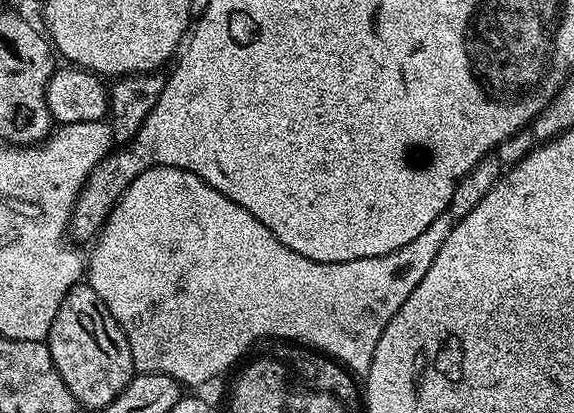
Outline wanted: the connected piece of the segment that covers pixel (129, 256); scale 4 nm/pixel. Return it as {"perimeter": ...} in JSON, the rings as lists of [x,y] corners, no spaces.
{"perimeter":[[[152,167],[139,177],[135,177],[133,184],[121,194],[121,200],[113,206],[109,218],[96,236],[92,244],[93,252],[87,255],[87,286],[95,289],[95,293],[99,293],[111,317],[115,317],[115,321],[123,329],[127,337],[127,345],[131,345],[134,368],[138,372],[166,374],[177,379],[182,385],[190,383],[191,386],[197,387],[200,383],[223,374],[256,339],[261,339],[264,335],[274,335],[277,339],[298,339],[301,345],[317,347],[313,349],[337,360],[342,368],[350,367],[354,371],[350,371],[354,376],[364,377],[369,374],[371,357],[375,357],[375,345],[379,345],[379,337],[383,337],[383,329],[387,329],[387,321],[391,321],[391,317],[399,313],[399,305],[403,305],[403,301],[411,297],[411,289],[415,289],[415,285],[423,281],[423,273],[431,269],[431,261],[435,261],[435,253],[439,253],[443,241],[447,241],[447,233],[451,233],[454,222],[453,216],[448,213],[435,217],[435,221],[431,221],[431,225],[427,225],[427,229],[423,229],[423,233],[419,233],[415,241],[403,245],[403,249],[395,249],[395,253],[367,257],[359,261],[320,263],[303,257],[303,253],[295,253],[295,249],[287,249],[287,245],[283,245],[283,241],[279,241],[279,237],[275,237],[275,233],[271,233],[267,225],[251,217],[247,209],[235,205],[235,201],[223,197],[223,193],[211,189],[211,185],[195,177],[195,173],[178,167]]]}

